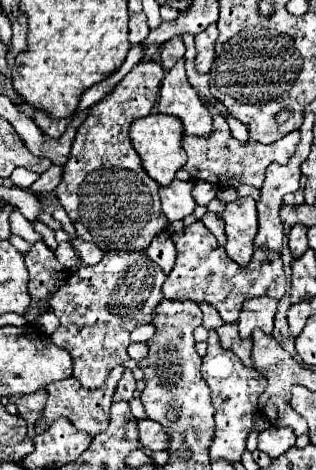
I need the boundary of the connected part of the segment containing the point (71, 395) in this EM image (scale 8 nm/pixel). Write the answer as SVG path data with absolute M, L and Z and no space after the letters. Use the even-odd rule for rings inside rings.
M117 366L111 370L107 382L103 388L99 390L85 390L73 376L71 378L65 378L65 380L59 380L59 382L53 382L47 386L47 392L49 392L49 398L47 398L47 404L41 412L41 418L37 420L35 424L35 432L41 434L49 428L49 424L57 418L67 418L69 422L73 422L73 426L79 430L79 432L85 432L89 436L97 436L101 434L103 430L107 430L109 426L109 408L111 408L111 400L113 400L113 394L115 394L115 386L119 382L119 378L123 376L125 368L123 366Z

